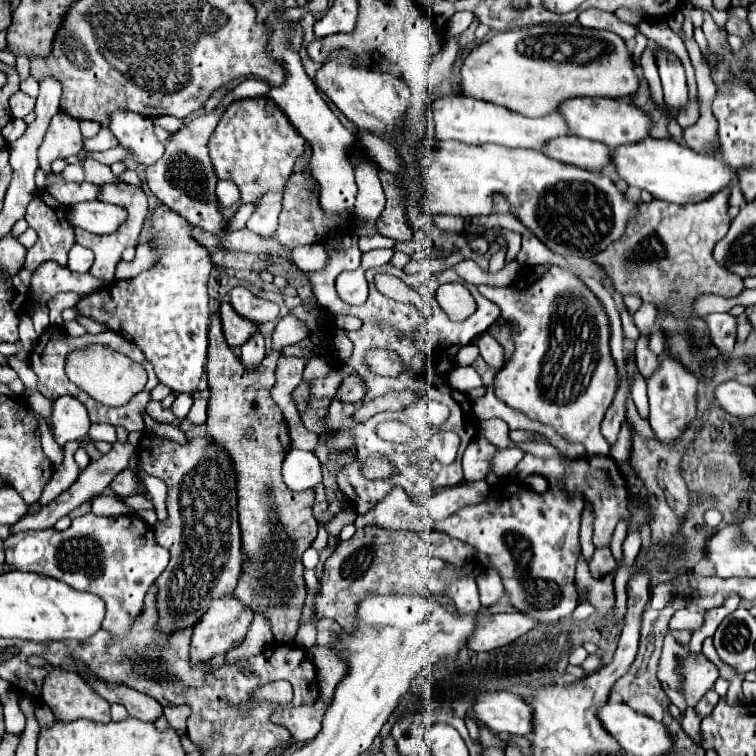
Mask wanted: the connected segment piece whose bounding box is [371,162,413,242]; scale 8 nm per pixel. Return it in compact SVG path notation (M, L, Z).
M371 162L371 164L377 168L377 176L379 176L381 186L385 190L385 196L387 196L387 208L383 210L383 214L375 222L377 232L393 238L397 242L411 240L413 230L407 220L407 210L403 204L403 198L405 198L403 186L399 186L399 180L391 172L385 172L383 168L379 168L377 162Z

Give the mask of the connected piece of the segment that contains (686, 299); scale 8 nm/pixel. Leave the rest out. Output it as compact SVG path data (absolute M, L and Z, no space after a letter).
M729 190L689 206L677 206L661 200L653 200L649 204L641 202L639 214L629 222L625 234L613 242L613 246L593 256L593 262L607 276L601 280L605 288L611 288L613 284L615 292L635 294L643 302L653 302L657 306L661 312L659 328L665 332L671 358L681 362L693 374L697 374L699 368L699 374L707 380L713 378L717 350L711 344L707 324L695 314L693 302L703 294L731 298L741 294L745 288L741 278L713 262L713 246L727 234L731 222L727 216L727 198Z

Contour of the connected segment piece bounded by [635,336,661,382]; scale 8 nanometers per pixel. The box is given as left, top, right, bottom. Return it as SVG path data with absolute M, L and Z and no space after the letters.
M641 336L637 340L637 346L635 346L635 356L637 356L637 368L641 372L641 376L645 378L645 382L653 376L653 372L659 368L659 358L651 354L651 350L647 348L647 336Z

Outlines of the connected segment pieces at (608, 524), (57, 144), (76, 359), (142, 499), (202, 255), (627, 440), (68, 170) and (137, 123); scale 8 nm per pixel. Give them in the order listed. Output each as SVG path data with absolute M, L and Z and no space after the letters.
M527 454L513 470L513 478L523 482L527 476L531 476L533 472L541 474L543 478L547 478L549 482L555 482L559 476L565 478L565 484L569 490L577 490L581 492L581 496L585 500L589 500L595 508L595 524L593 524L593 544L599 548L599 546L607 546L611 542L611 536L613 536L613 528L615 524L625 518L629 522L629 510L633 506L633 500L629 498L627 494L627 488L625 488L625 478L619 470L619 466L611 460L611 458L589 458L589 456L583 456L583 458L577 458L577 460L559 460L559 458L549 458L549 460L541 460L533 454Z
M59 112L41 144L39 168L51 172L51 162L77 155L83 149L83 136L79 121L65 112Z
M89 346L85 350L73 352L73 358L69 358L65 370L73 384L89 392L91 398L105 406L123 406L133 394L141 392L147 382L147 372L141 364L135 364L119 352L105 350L105 346Z
M135 494L135 496L127 496L127 498L121 498L127 506L131 506L133 510L155 510L155 506L153 506L153 502L151 502L151 498L149 496L139 496L139 494Z
M157 206L153 210L151 218L151 246L157 250L159 260L139 276L131 280L121 280L109 286L105 292L91 294L89 298L81 298L77 308L83 316L89 316L97 320L99 324L107 324L111 330L125 336L125 340L131 340L137 344L145 356L153 362L157 378L169 386L173 392L185 392L193 394L197 390L197 384L201 380L201 374L205 370L207 362L208 332L210 325L209 295L207 280L213 268L213 262L207 248L199 244L191 236L191 224L177 212Z
M621 424L621 430L619 430L619 436L617 436L617 442L611 446L609 450L609 456L619 464L619 462L625 462L625 460L631 460L631 426L629 424Z
M81 162L79 164L71 164L71 166L65 166L65 170L61 174L63 174L65 180L77 180L77 182L85 180L85 172L83 172L83 164Z
M117 112L111 118L109 130L113 130L119 144L131 152L137 164L151 166L163 156L163 142L157 140L151 118Z

